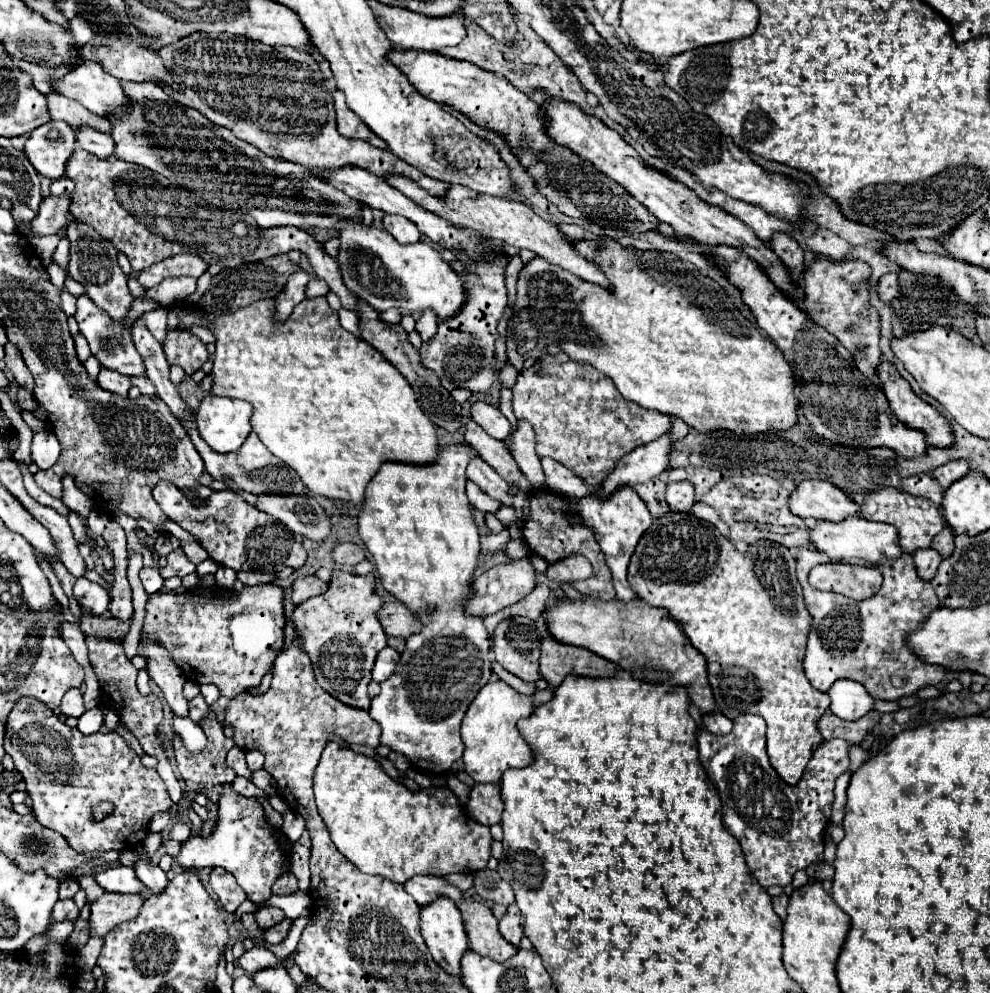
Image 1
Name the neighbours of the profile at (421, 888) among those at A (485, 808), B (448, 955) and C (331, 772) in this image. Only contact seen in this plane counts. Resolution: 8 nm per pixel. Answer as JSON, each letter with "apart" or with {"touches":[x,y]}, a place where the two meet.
{"A":"apart","B":{"touches":[438,896]},"C":{"touches":[423,874]}}

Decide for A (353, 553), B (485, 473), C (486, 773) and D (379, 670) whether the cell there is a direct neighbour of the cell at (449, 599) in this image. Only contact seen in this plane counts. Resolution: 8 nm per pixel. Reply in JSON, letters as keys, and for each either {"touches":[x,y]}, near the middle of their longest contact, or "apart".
{"A":{"touches":[365,549]},"B":{"touches":[467,465]},"C":{"touches":[463,717]},"D":{"touches":[393,671]}}

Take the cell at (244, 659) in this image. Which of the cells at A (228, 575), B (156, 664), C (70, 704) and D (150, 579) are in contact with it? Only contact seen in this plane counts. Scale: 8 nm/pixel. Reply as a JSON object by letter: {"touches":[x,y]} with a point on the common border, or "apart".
{"A":{"touches":[224,587]},"B":{"touches":[167,654]},"C":"apart","D":{"touches":[157,593]}}

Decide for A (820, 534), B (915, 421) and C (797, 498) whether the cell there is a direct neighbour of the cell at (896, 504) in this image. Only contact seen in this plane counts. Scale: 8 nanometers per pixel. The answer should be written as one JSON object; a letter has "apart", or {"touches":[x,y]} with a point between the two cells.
{"A":{"touches":[887,523]},"B":"apart","C":{"touches":[860,509]}}

